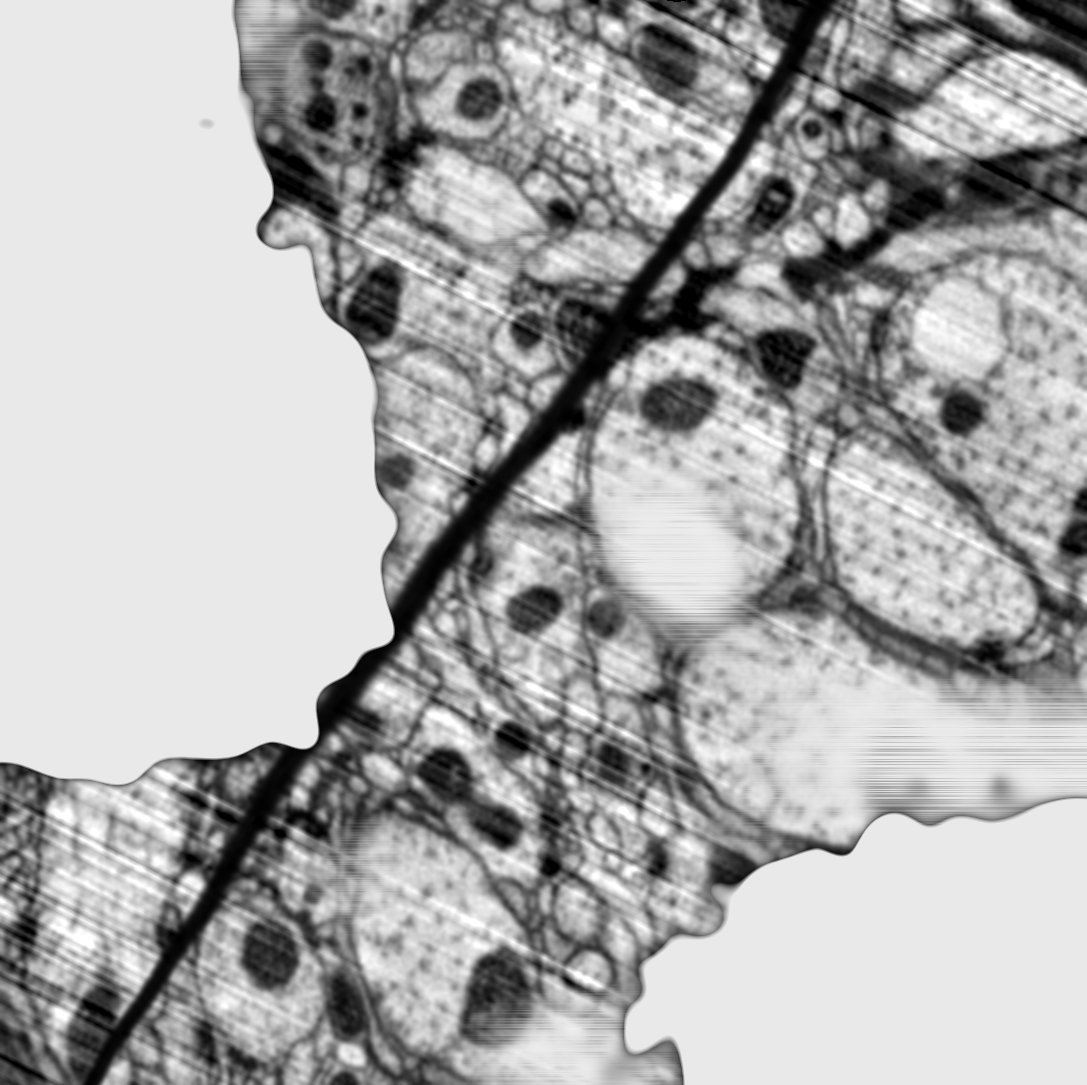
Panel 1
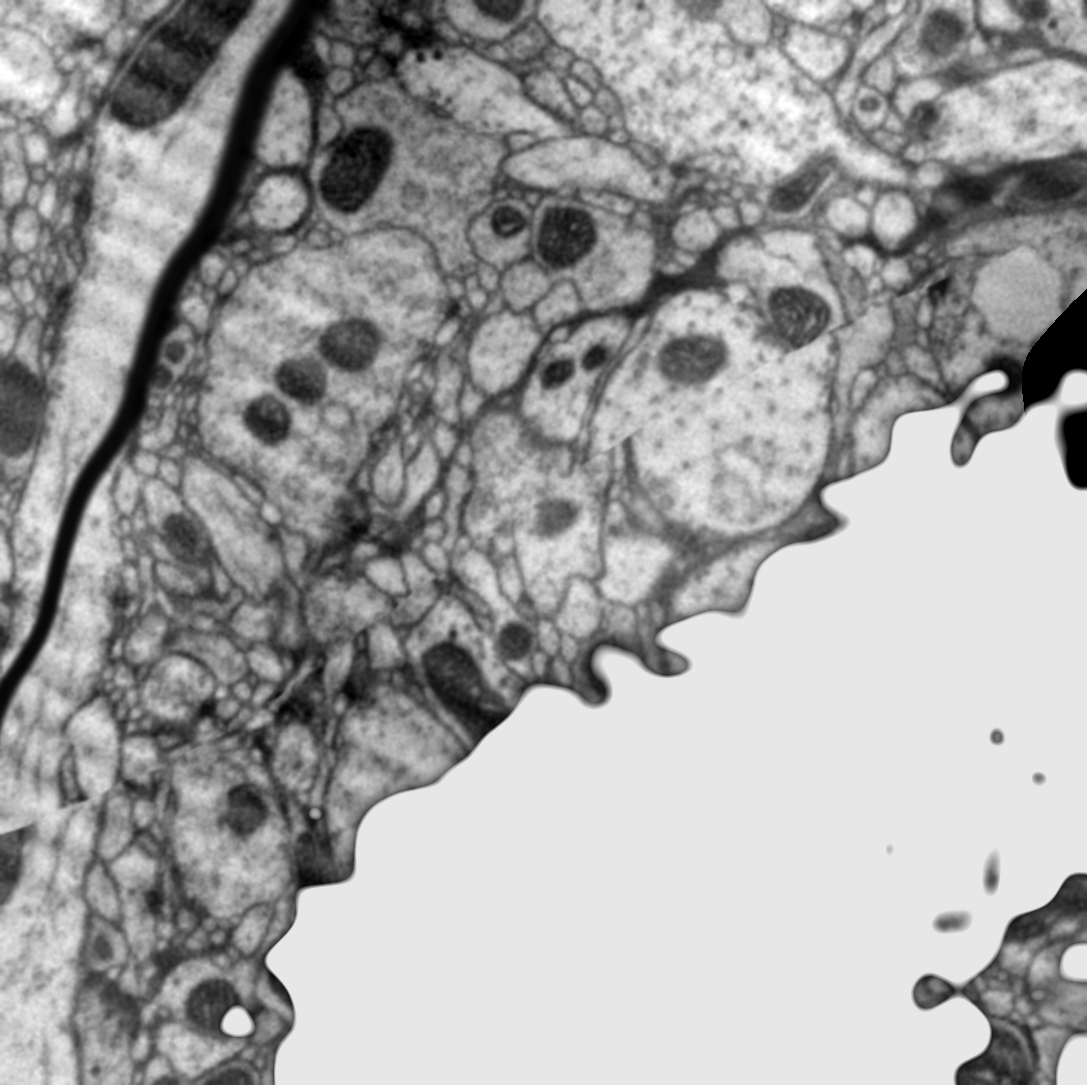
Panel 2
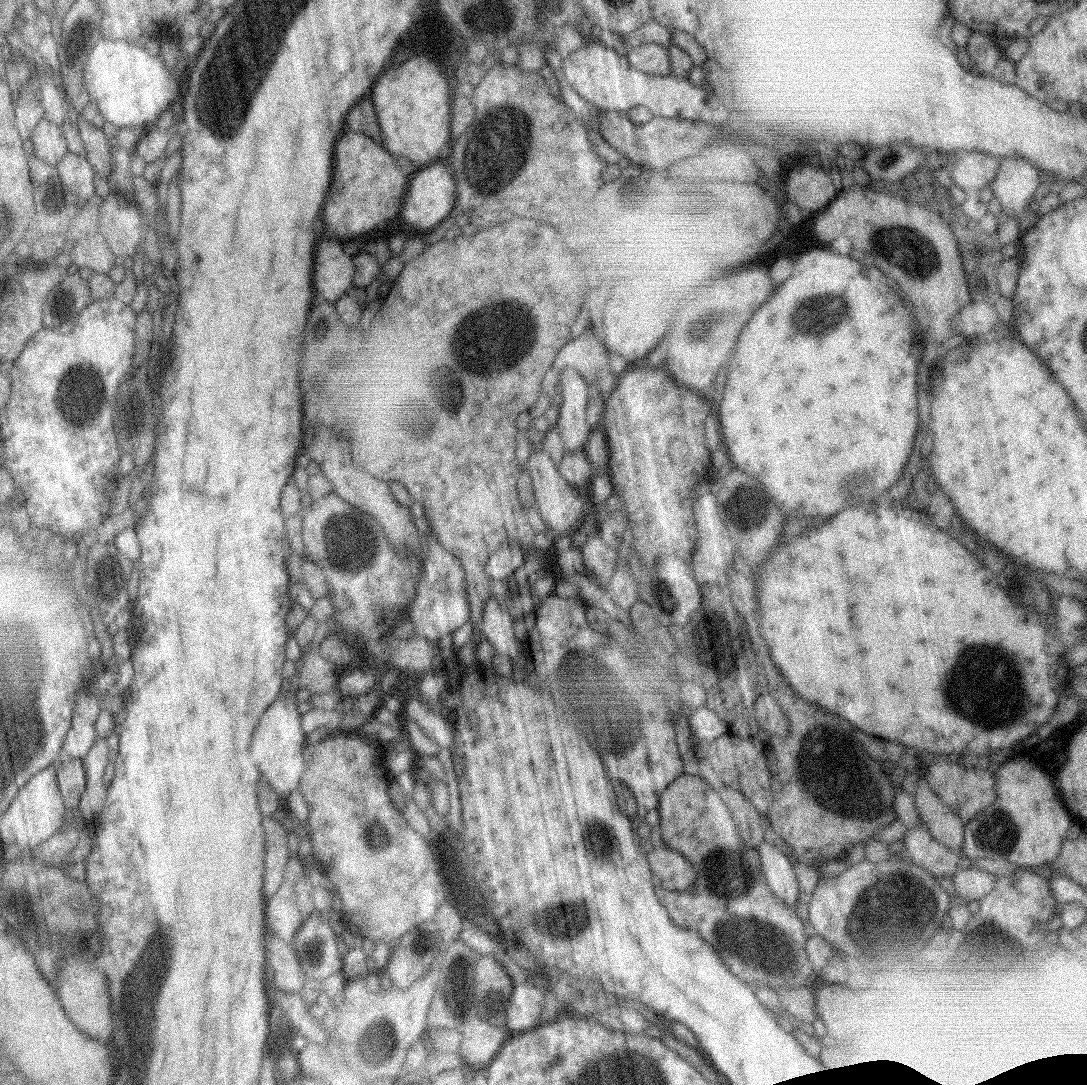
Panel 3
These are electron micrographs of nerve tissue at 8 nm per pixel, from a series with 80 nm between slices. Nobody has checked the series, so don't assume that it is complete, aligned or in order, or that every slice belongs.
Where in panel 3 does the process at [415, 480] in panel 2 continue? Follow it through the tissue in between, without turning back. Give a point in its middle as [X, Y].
[572, 419]

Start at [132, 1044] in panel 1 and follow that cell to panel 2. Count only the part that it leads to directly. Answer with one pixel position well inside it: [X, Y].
[101, 892]

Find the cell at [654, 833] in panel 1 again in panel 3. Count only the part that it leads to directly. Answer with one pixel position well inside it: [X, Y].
[767, 713]

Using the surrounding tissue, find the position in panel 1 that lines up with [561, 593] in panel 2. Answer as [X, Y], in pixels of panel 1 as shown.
[553, 687]

